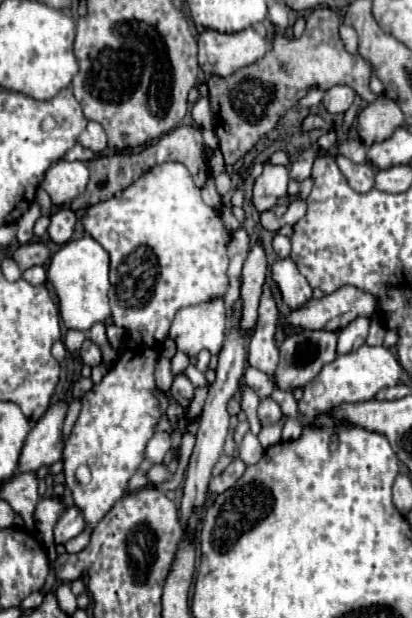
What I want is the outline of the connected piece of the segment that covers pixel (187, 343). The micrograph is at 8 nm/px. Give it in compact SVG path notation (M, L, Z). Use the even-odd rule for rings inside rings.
M213 297L203 305L179 309L169 329L169 337L177 343L177 349L189 357L195 357L201 349L217 355L223 345L225 325L225 299Z

